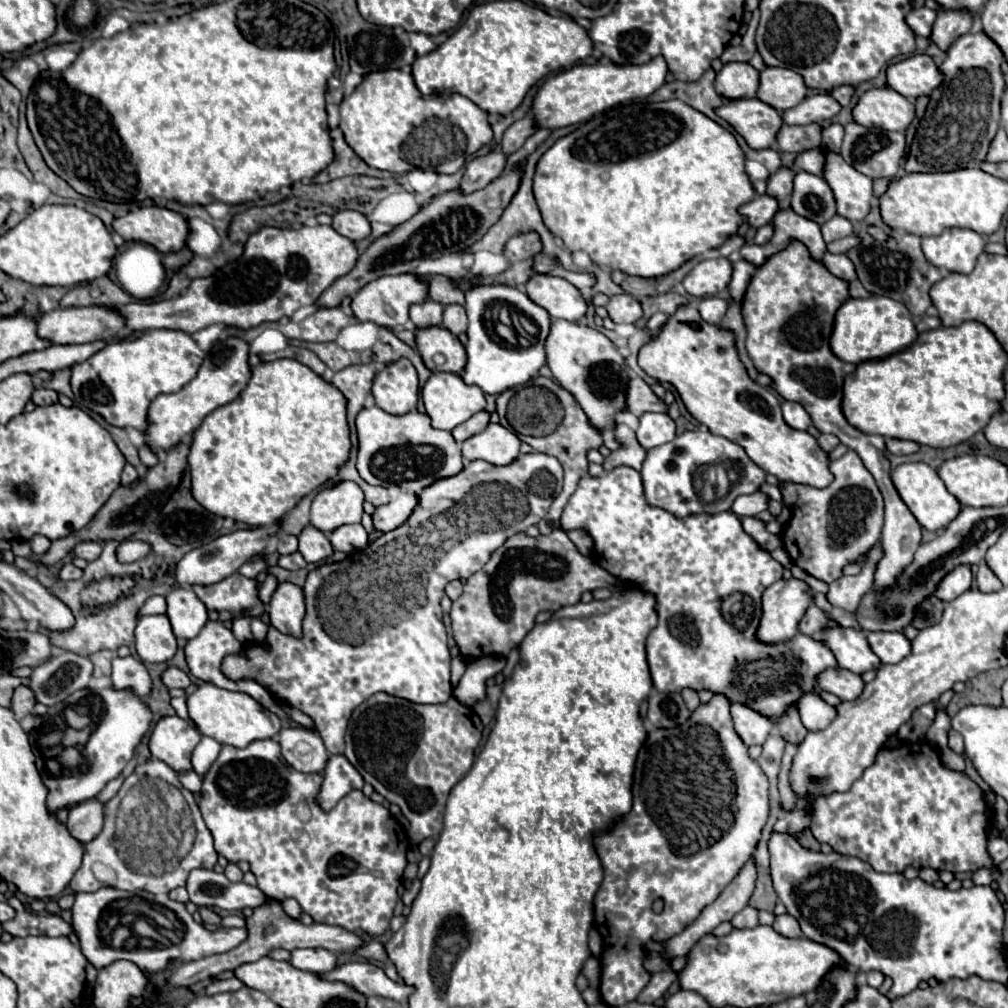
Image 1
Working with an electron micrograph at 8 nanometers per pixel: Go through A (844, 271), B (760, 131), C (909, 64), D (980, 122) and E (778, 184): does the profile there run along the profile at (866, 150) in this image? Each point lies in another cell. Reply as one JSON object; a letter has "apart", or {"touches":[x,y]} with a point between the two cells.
{"A":"apart","B":"apart","C":"apart","D":{"touches":[902,159]},"E":"apart"}

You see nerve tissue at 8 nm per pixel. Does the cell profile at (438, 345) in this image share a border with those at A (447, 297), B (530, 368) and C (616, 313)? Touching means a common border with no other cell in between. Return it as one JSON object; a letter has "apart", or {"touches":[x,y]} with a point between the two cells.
{"A":"apart","B":{"touches":[466,359]},"C":"apart"}

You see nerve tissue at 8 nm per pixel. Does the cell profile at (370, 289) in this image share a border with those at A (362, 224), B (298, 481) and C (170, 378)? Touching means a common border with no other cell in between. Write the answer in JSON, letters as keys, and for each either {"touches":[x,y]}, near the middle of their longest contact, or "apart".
{"A":"apart","B":"apart","C":"apart"}

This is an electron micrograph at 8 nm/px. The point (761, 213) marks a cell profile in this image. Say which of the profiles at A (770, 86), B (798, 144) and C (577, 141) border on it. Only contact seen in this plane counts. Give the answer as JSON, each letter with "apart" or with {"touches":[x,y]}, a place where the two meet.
{"A":"apart","B":"apart","C":{"touches":[743,204]}}

